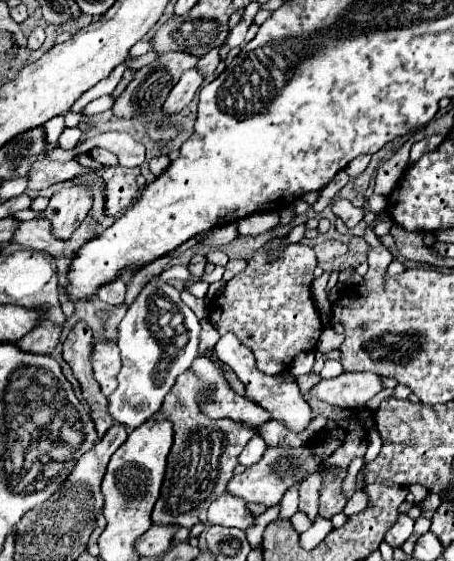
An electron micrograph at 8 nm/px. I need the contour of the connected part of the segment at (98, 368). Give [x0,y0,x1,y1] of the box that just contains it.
[91,341,121,395]

